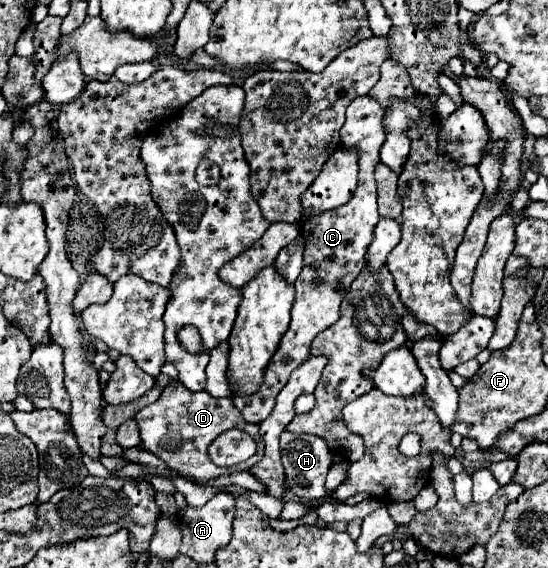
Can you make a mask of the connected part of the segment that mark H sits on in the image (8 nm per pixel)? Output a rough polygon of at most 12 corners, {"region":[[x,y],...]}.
{"region":[[280,434],[286,484],[324,498],[332,454],[312,434]]}

